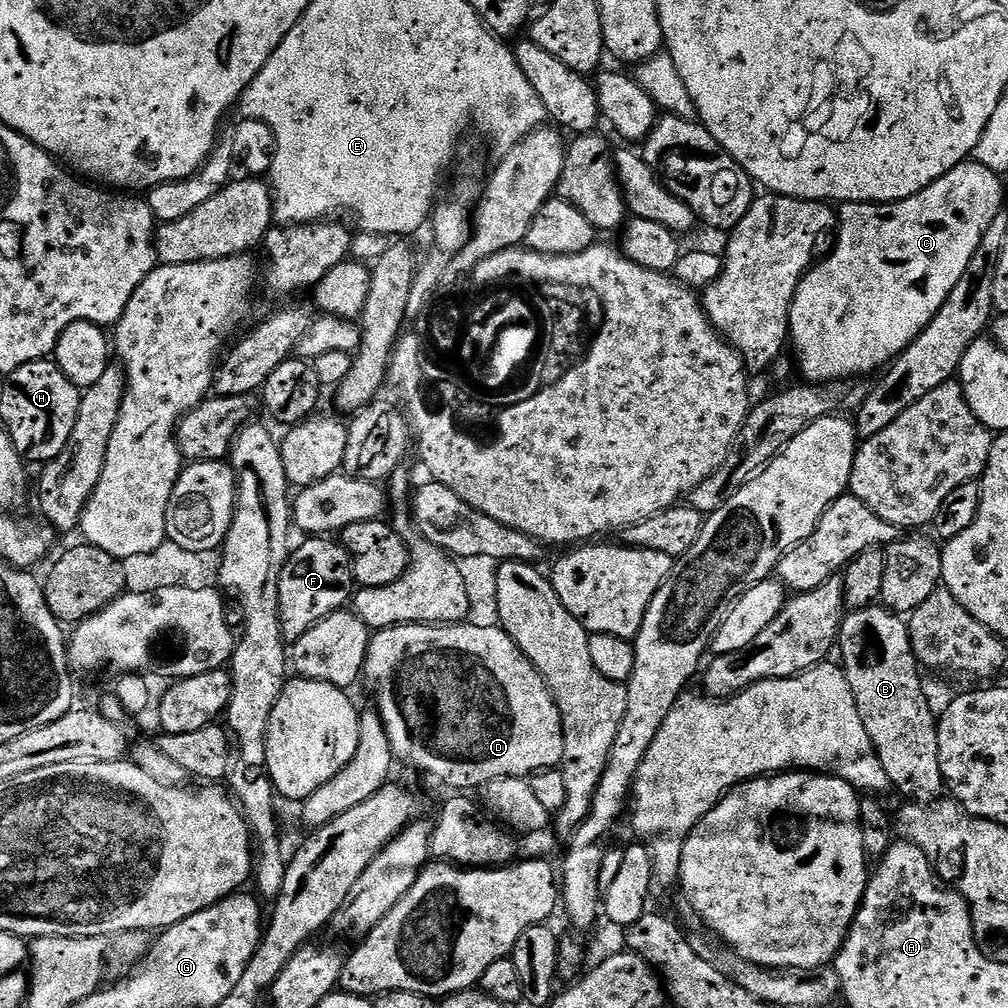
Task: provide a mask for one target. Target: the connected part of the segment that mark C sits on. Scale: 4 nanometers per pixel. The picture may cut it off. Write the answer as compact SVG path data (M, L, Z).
M965 162L954 166L942 178L938 178L930 186L926 186L918 194L914 194L905 200L898 200L894 204L846 204L838 212L838 233L840 241L836 244L832 256L828 256L824 261L817 263L804 273L804 279L796 288L796 293L792 299L792 309L788 315L788 330L790 333L791 347L796 347L796 352L800 355L798 360L798 372L805 376L807 383L812 386L832 386L837 382L848 382L851 376L864 376L867 372L879 373L881 369L892 363L897 356L903 354L922 334L922 330L942 310L942 302L958 286L958 278L966 274L966 266L970 266L970 258L974 258L974 250L978 250L978 242L982 242L982 234L986 234L986 226L994 222L996 215L1005 207L1004 204L1004 184L999 175L987 170L975 170L972 172L973 165Z

